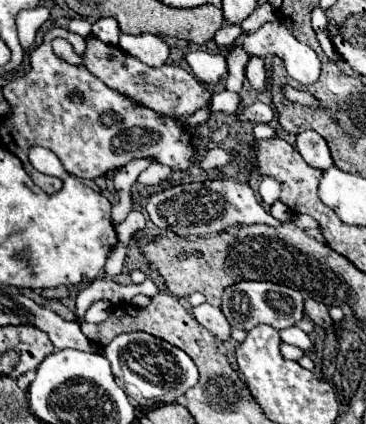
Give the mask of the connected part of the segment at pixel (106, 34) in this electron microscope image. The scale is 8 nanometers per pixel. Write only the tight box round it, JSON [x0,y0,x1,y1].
[92,17,120,45]

